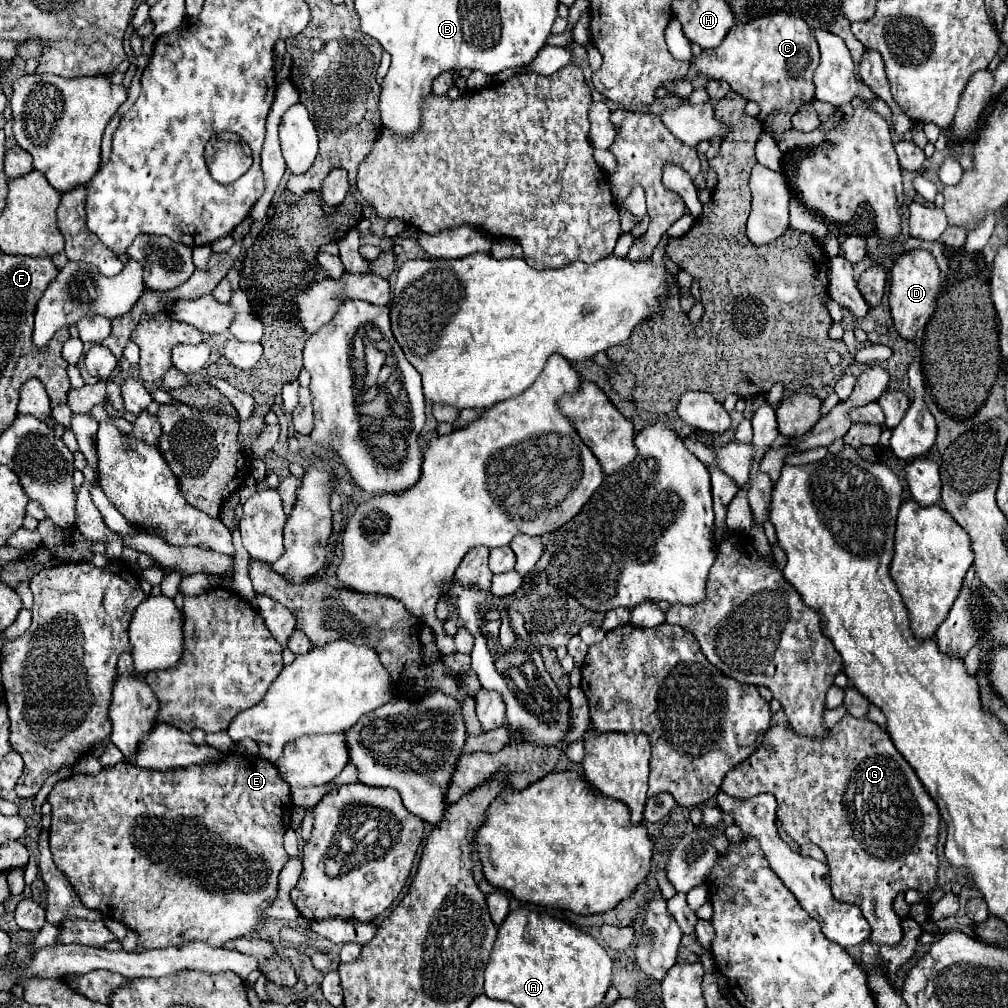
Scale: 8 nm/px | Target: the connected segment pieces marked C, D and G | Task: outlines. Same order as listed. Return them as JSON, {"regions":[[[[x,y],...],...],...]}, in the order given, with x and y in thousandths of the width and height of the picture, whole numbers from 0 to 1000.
{"regions":[[[[765,14],[745,20],[745,24],[729,24],[711,48],[697,50],[688,63],[703,77],[723,81],[725,89],[751,101],[755,105],[753,119],[761,129],[773,133],[785,125],[787,111],[807,99],[807,71],[813,63],[813,48],[807,30],[795,18]]],[[[906,248],[902,252],[896,252],[884,266],[884,292],[882,292],[882,304],[884,313],[888,319],[890,329],[898,337],[908,337],[910,329],[922,319],[930,306],[930,296],[934,292],[936,274],[934,268],[920,248]]],[[[838,710],[834,712],[824,724],[822,728],[816,732],[816,734],[803,734],[801,730],[793,730],[789,726],[785,726],[783,720],[765,720],[761,726],[759,726],[759,732],[755,736],[755,740],[737,756],[733,756],[725,766],[721,766],[717,778],[715,778],[715,784],[721,786],[721,788],[727,788],[727,790],[747,790],[747,786],[765,786],[769,792],[771,792],[771,813],[775,815],[777,823],[791,835],[791,837],[799,837],[799,835],[807,835],[811,837],[818,847],[820,847],[820,859],[822,859],[822,871],[824,871],[824,883],[826,883],[826,889],[834,895],[842,895],[842,897],[850,897],[856,905],[856,909],[860,911],[860,915],[864,917],[864,935],[866,937],[880,937],[880,938],[888,938],[894,935],[896,931],[896,923],[894,923],[894,915],[890,915],[890,907],[886,903],[886,893],[892,885],[898,885],[902,882],[908,882],[915,886],[919,895],[913,895],[904,899],[904,911],[911,916],[917,916],[920,914],[920,903],[924,885],[928,883],[930,879],[930,845],[928,845],[928,839],[930,839],[930,829],[932,829],[932,815],[934,815],[934,810],[932,810],[932,802],[930,798],[924,794],[924,790],[920,788],[920,784],[916,782],[914,774],[910,772],[908,764],[904,762],[904,758],[892,748],[892,744],[886,740],[884,732],[880,726],[876,726],[876,722],[872,722],[872,718],[860,714],[860,712],[846,712],[846,710]]]]}

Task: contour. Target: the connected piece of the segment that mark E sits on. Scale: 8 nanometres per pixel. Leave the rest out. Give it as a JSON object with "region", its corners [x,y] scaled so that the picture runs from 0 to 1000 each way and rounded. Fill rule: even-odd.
{"region":[[[223,750],[213,758],[199,758],[188,762],[172,762],[172,764],[148,764],[128,758],[126,754],[120,754],[112,762],[102,762],[96,770],[72,768],[68,772],[59,774],[49,786],[47,794],[53,800],[51,806],[53,815],[49,825],[51,825],[51,847],[57,861],[72,877],[80,895],[86,901],[98,903],[104,911],[110,913],[116,911],[126,921],[134,923],[138,927],[138,938],[144,942],[180,938],[193,933],[205,935],[209,938],[223,938],[225,933],[247,929],[259,917],[257,905],[261,905],[261,901],[265,901],[265,897],[273,893],[275,871],[283,853],[287,851],[287,847],[281,841],[281,827],[289,815],[291,796],[289,796],[287,778],[279,774],[275,762],[269,756],[257,750]]]}

